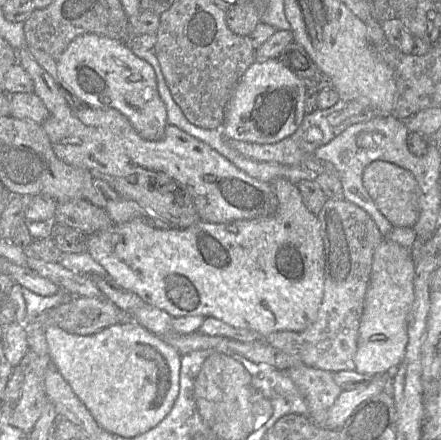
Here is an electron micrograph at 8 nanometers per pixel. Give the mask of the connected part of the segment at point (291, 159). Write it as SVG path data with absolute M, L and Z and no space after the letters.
M339 98L338 101L329 108L316 109L311 113L305 114L298 129L292 135L280 140L277 143L257 144L231 138L225 138L225 140L234 150L247 158L262 162L276 162L288 166L299 165L303 163L304 159L307 156L313 154L317 148L328 143L331 139L344 131L347 127L355 123L367 121L371 117L371 114L373 114L370 110L368 110L364 113L353 115L347 118L337 126L331 125L328 122L328 116L333 112L341 111L346 106L346 104L346 101L344 101L342 98Z

